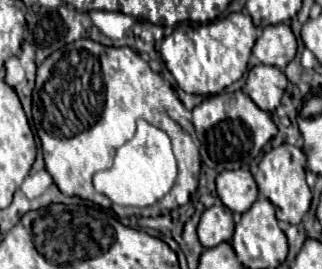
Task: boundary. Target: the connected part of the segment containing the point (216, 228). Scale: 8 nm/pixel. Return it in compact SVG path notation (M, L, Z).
M220 201L206 209L198 223L198 239L206 249L230 241L232 231L234 231L232 211L228 211L228 207L224 207Z

